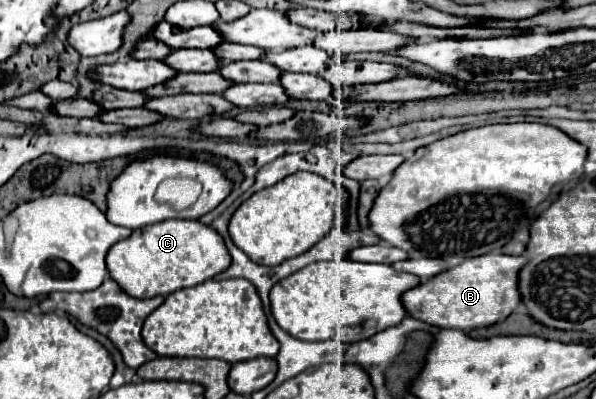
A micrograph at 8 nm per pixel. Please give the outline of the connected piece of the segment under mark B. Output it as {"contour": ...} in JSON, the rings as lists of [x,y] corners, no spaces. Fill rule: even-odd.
{"contour":[[[498,253],[466,259],[462,265],[452,267],[432,277],[430,281],[406,291],[402,295],[402,303],[408,315],[442,329],[470,331],[478,327],[490,327],[494,323],[504,321],[522,303],[518,275],[526,263],[528,263],[526,255],[512,257]]]}

